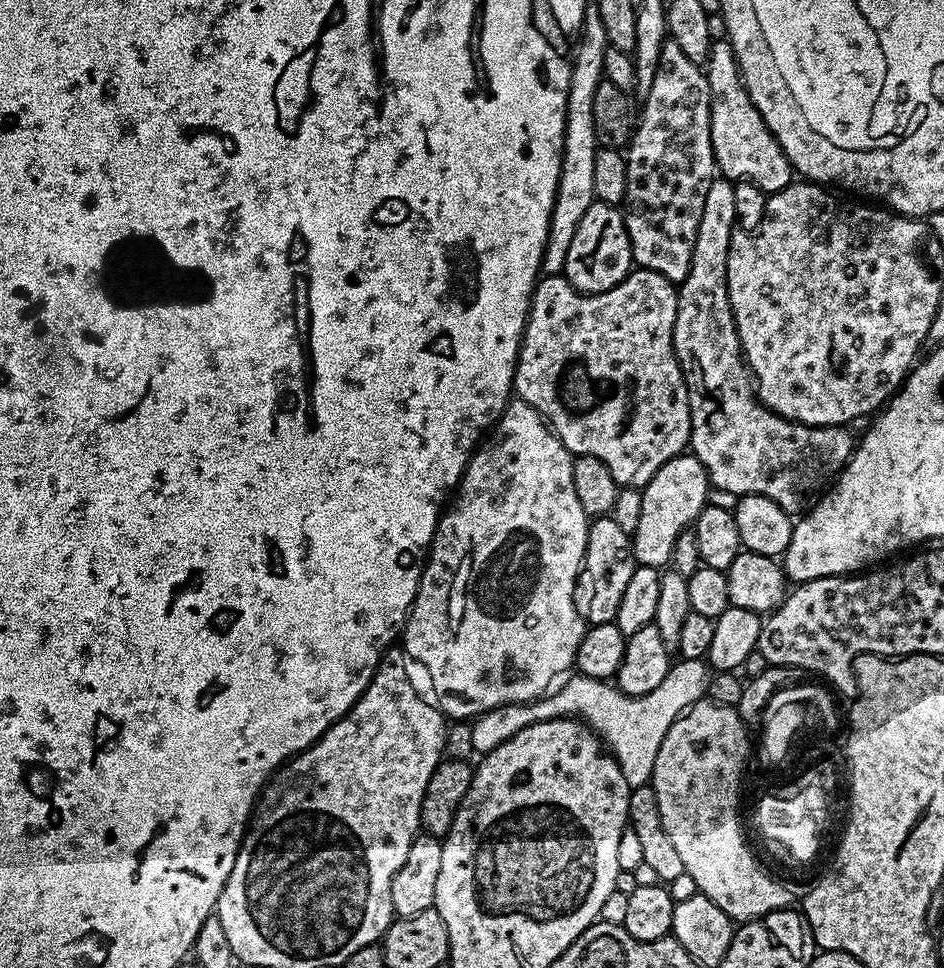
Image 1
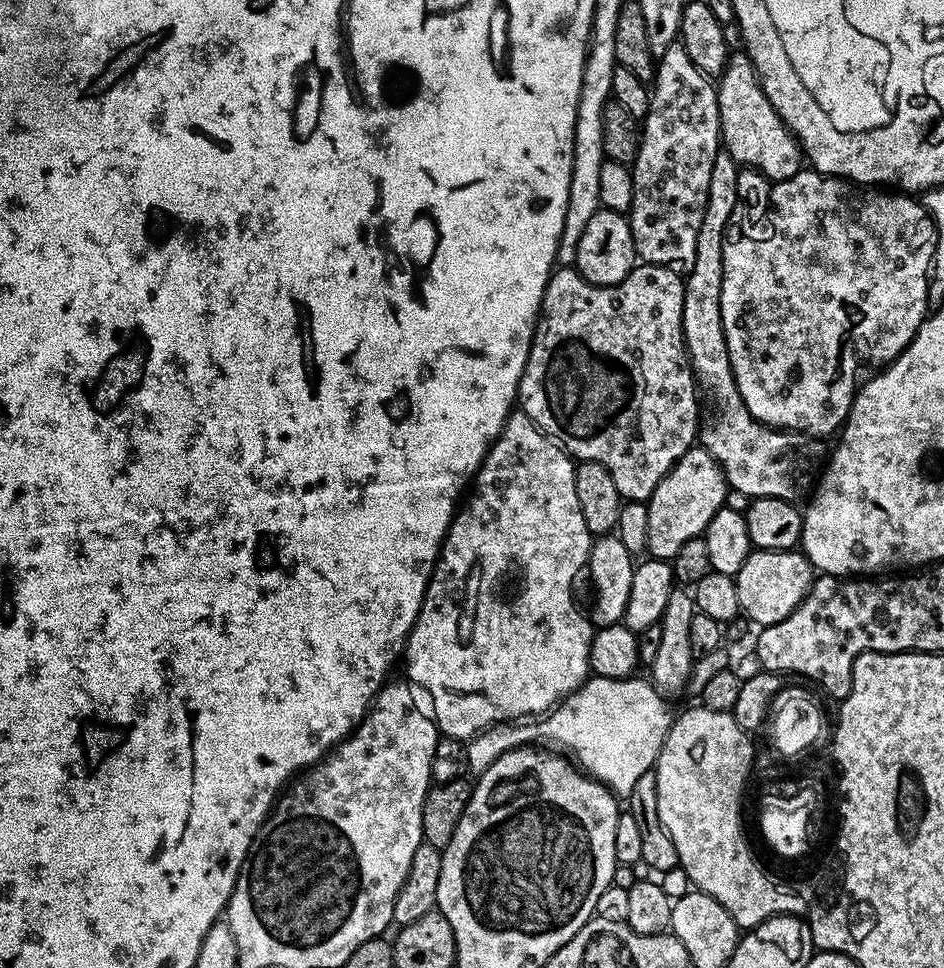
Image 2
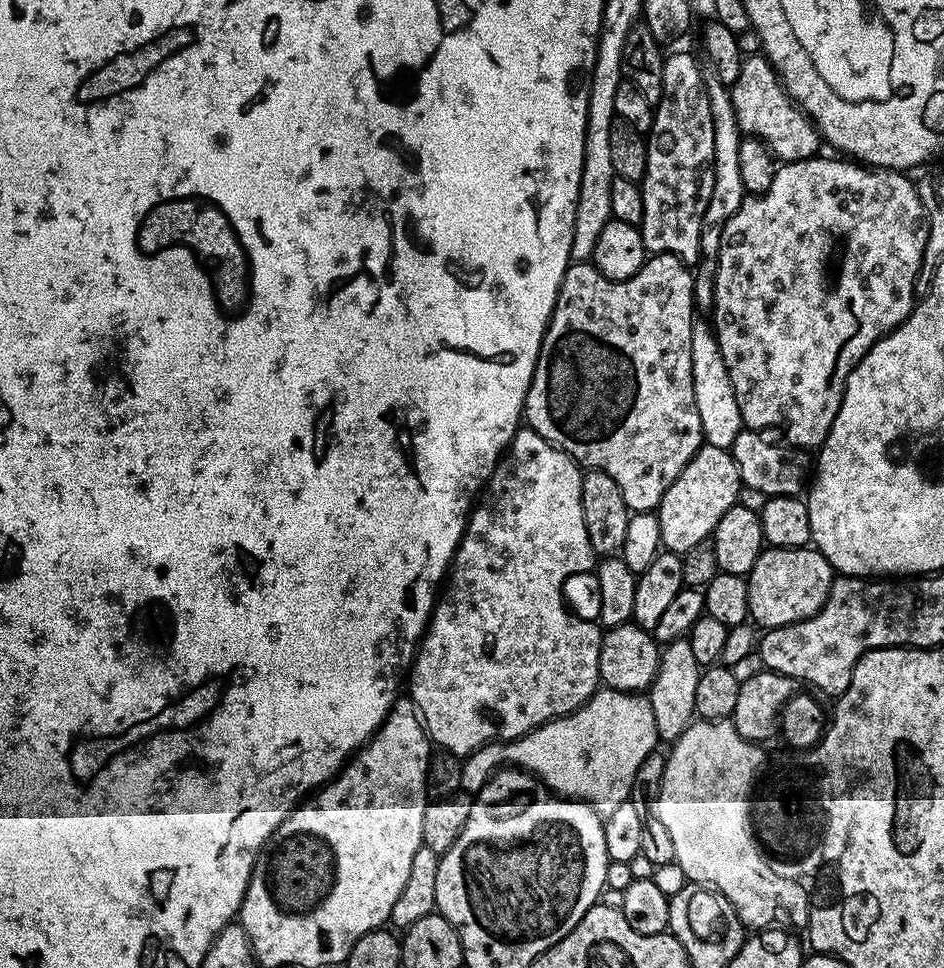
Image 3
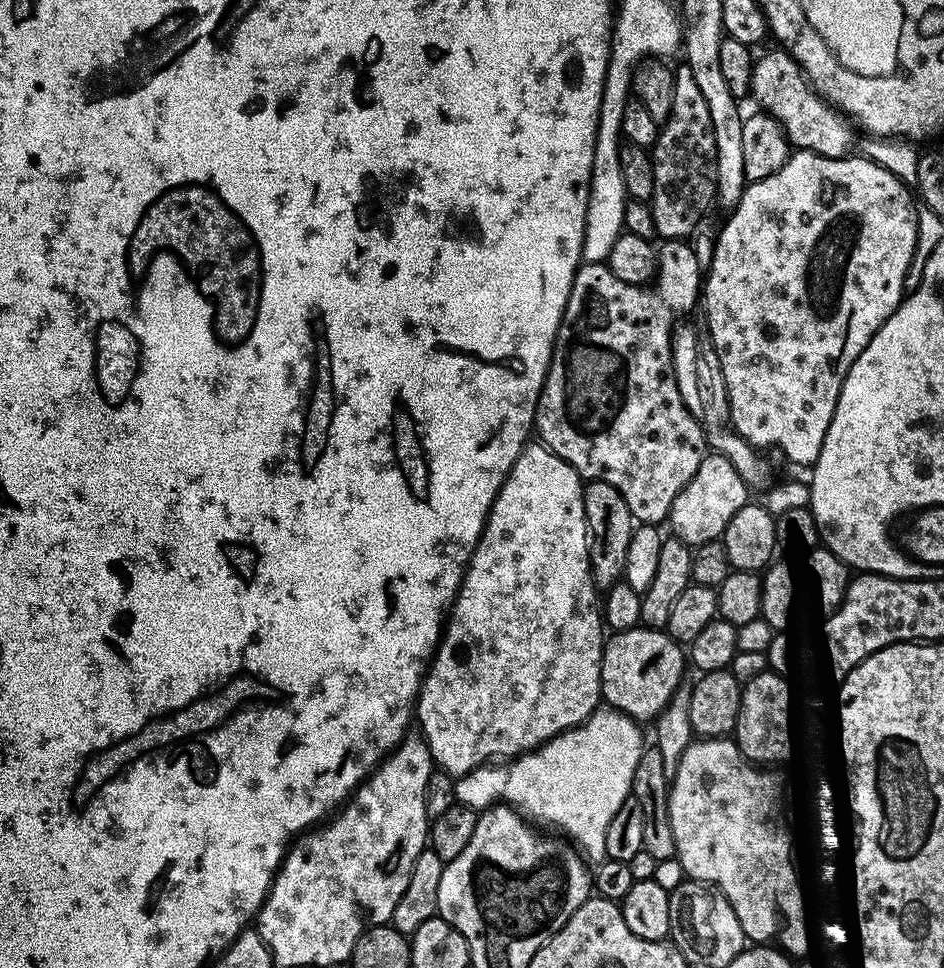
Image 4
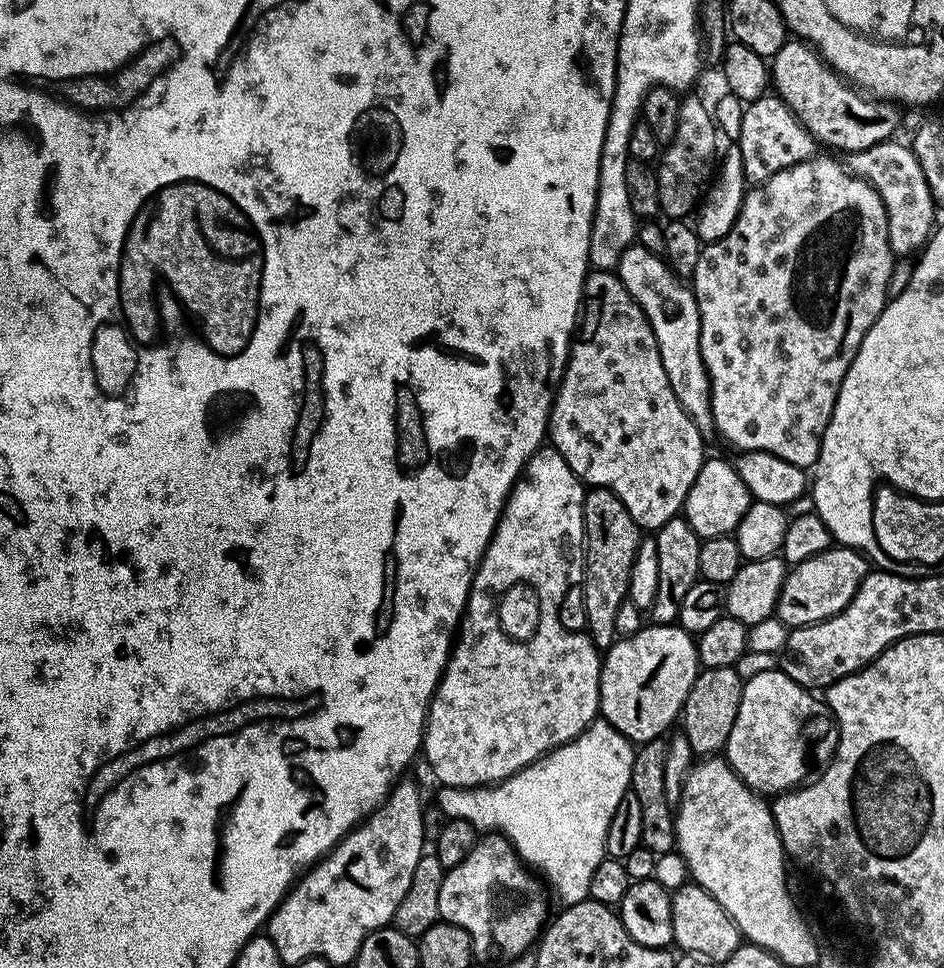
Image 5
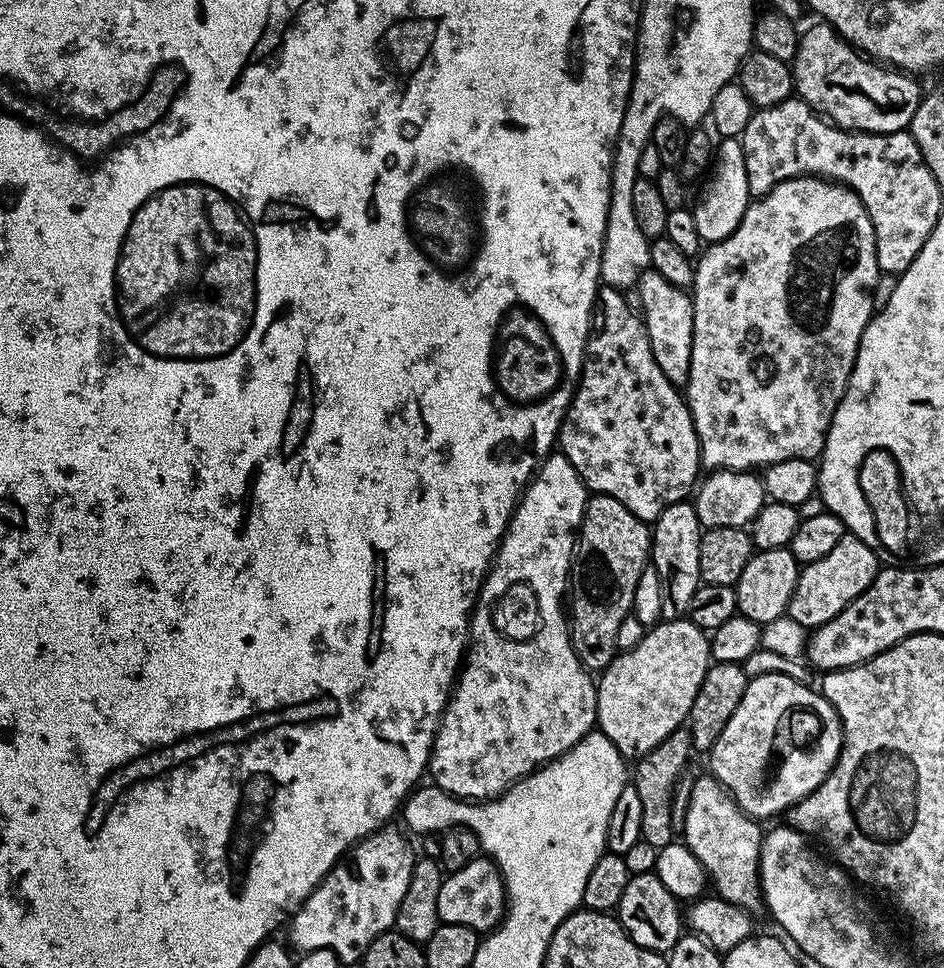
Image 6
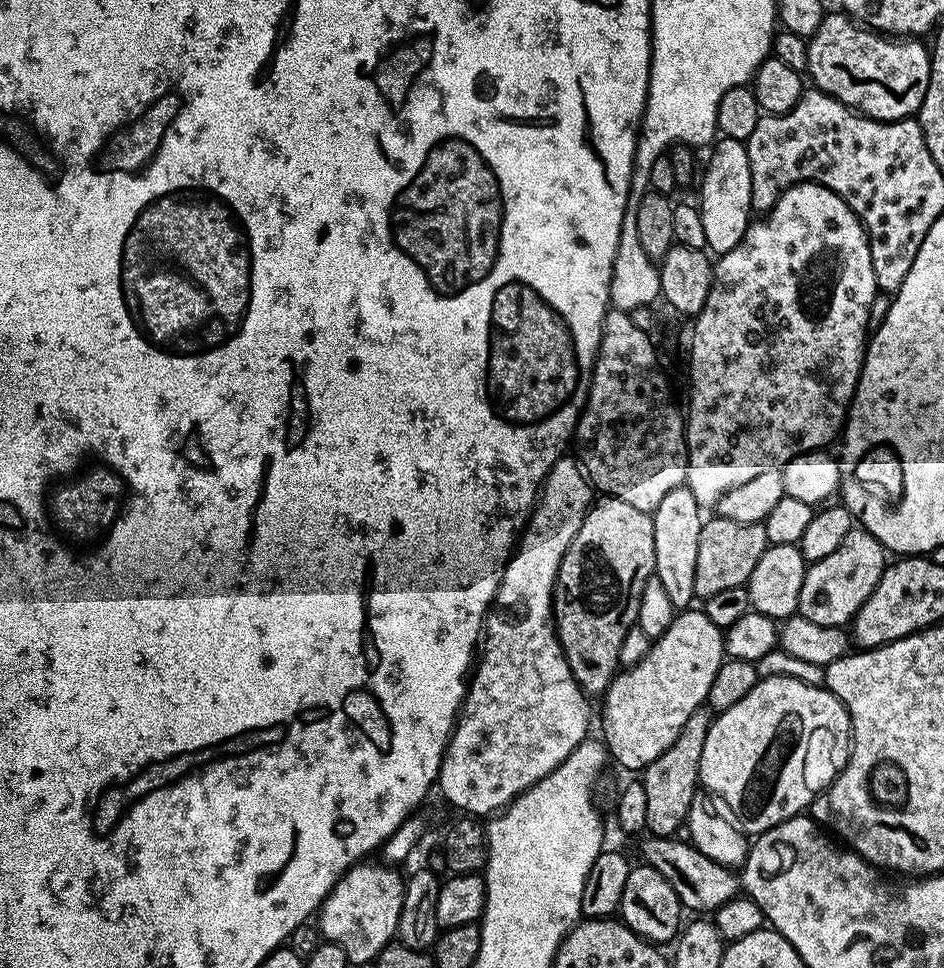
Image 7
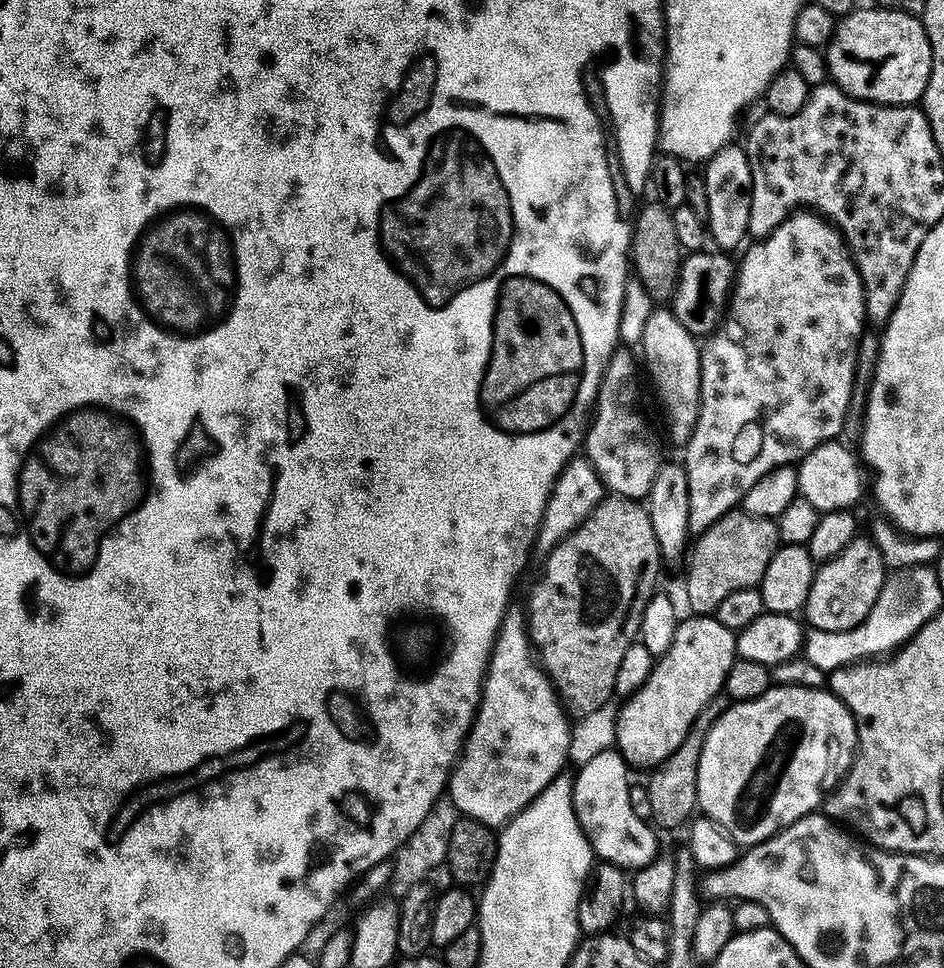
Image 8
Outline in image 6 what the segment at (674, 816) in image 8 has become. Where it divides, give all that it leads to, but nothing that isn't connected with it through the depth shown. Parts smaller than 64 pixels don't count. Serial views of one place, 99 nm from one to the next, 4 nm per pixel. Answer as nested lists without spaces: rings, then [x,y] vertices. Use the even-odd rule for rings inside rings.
[[[687,727],[675,728],[669,736],[662,738],[654,750],[635,761],[634,771],[631,773],[631,783],[638,790],[638,798],[642,802],[642,830],[641,841],[649,844],[652,850],[668,847],[674,837],[670,828],[671,800],[674,798],[675,784],[679,778],[689,771],[688,759],[694,756],[692,739]]]

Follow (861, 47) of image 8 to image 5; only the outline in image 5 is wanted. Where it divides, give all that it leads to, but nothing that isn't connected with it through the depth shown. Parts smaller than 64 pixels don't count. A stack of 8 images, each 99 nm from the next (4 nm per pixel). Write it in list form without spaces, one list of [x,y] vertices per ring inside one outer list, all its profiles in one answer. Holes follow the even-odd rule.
[[[790,38],[770,60],[770,84],[792,113],[806,126],[817,145],[837,148],[841,154],[866,150],[893,139],[901,109],[895,103],[873,98],[849,84],[830,67],[811,43]]]

